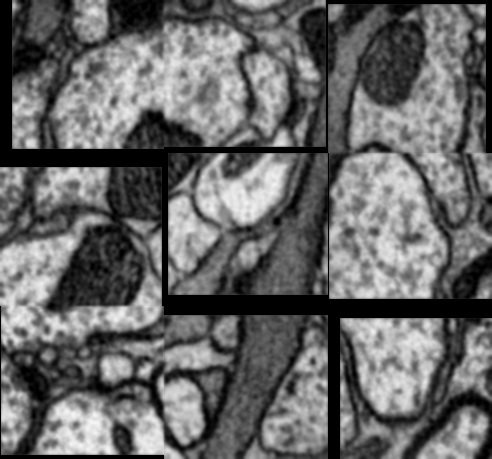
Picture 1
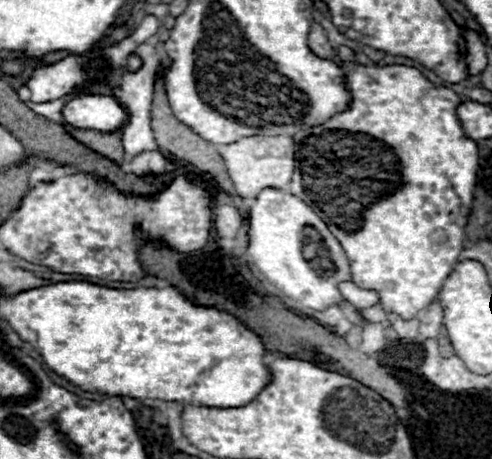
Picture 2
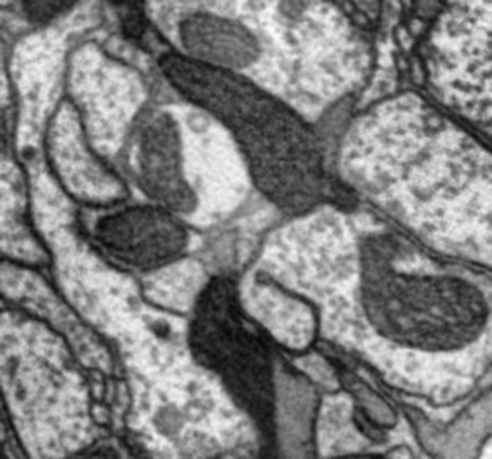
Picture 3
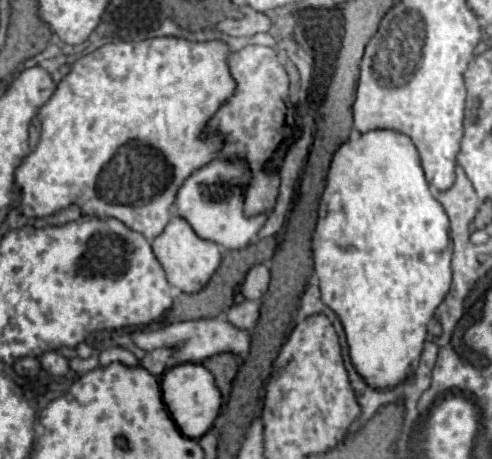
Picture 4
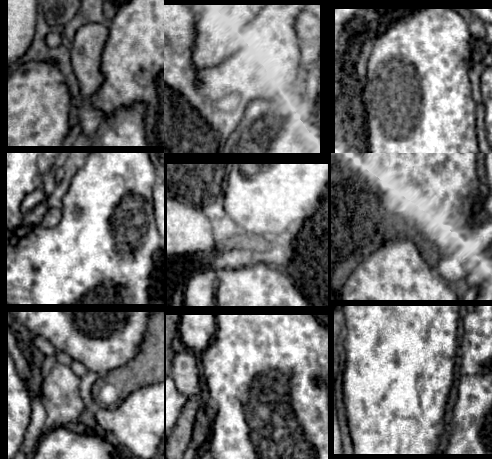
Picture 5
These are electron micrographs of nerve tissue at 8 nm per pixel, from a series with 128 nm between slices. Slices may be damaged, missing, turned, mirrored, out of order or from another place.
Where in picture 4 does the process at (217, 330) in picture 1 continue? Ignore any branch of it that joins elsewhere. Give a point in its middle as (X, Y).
(245, 316)

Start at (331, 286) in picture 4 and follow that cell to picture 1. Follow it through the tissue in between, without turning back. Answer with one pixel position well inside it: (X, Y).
(381, 253)

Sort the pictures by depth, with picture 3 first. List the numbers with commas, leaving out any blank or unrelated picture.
3, 5, 2, 1, 4

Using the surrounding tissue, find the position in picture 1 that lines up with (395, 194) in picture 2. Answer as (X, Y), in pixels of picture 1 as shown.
(170, 88)

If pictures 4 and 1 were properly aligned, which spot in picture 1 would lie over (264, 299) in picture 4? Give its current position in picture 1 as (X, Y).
(267, 287)

